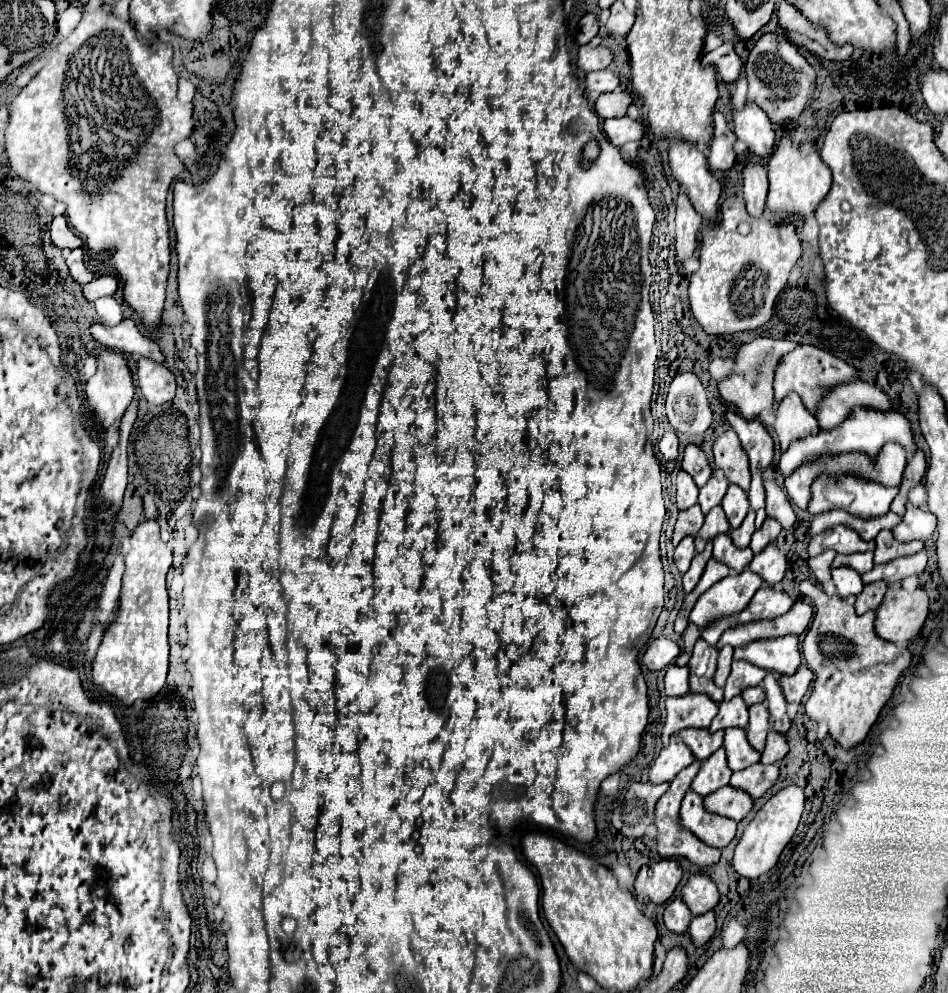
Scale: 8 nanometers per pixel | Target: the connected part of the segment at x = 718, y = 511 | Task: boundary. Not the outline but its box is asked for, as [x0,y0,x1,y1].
[696,506,732,552]

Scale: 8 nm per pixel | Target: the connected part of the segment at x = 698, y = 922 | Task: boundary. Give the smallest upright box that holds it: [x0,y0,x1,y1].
[688,910,716,946]

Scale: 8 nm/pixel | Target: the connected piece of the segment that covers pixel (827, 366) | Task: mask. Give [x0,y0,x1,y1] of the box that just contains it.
[774,346,860,414]

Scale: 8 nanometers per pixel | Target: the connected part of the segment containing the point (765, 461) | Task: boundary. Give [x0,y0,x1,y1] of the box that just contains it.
[726,410,774,528]

